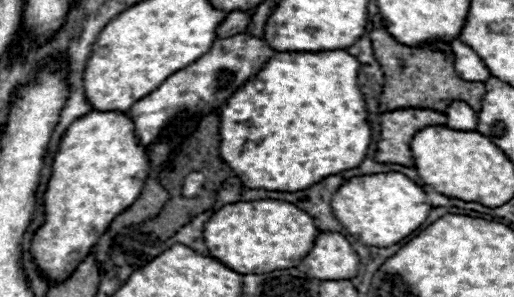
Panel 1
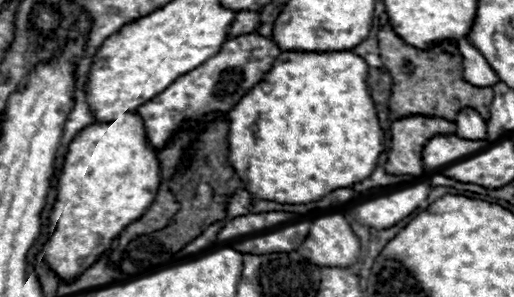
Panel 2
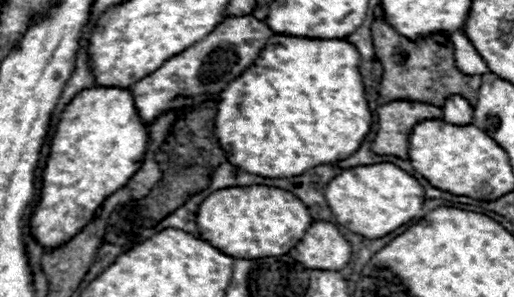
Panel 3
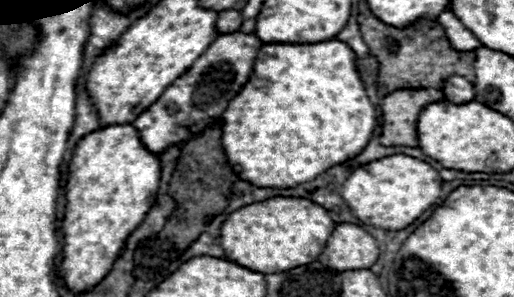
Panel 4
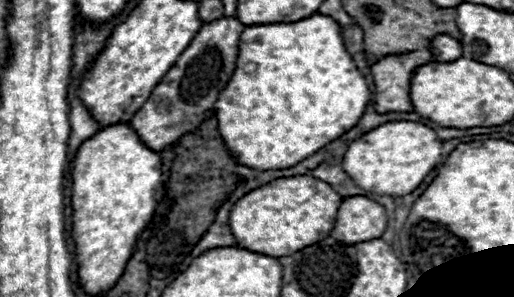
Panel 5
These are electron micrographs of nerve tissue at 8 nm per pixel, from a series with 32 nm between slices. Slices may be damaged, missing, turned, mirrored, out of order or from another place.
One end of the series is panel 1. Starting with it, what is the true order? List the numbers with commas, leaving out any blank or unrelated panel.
1, 2, 3, 4, 5

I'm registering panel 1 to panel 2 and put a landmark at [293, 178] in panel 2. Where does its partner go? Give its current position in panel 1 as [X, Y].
[283, 166]

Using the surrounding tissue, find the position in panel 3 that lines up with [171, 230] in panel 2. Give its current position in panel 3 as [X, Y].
[152, 200]

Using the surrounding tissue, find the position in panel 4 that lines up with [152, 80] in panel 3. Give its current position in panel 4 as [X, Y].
[151, 113]

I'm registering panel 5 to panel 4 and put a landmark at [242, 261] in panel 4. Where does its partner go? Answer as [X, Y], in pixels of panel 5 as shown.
[253, 247]

